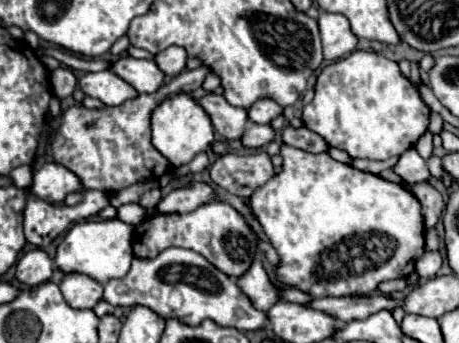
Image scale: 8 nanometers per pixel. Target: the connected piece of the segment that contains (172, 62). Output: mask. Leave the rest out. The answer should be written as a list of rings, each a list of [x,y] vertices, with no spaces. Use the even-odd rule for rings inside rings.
[[[169,46],[167,50],[155,54],[153,62],[159,66],[159,70],[163,70],[163,74],[167,78],[177,76],[179,72],[185,70],[185,62],[187,62],[187,54],[183,48],[179,46]]]

